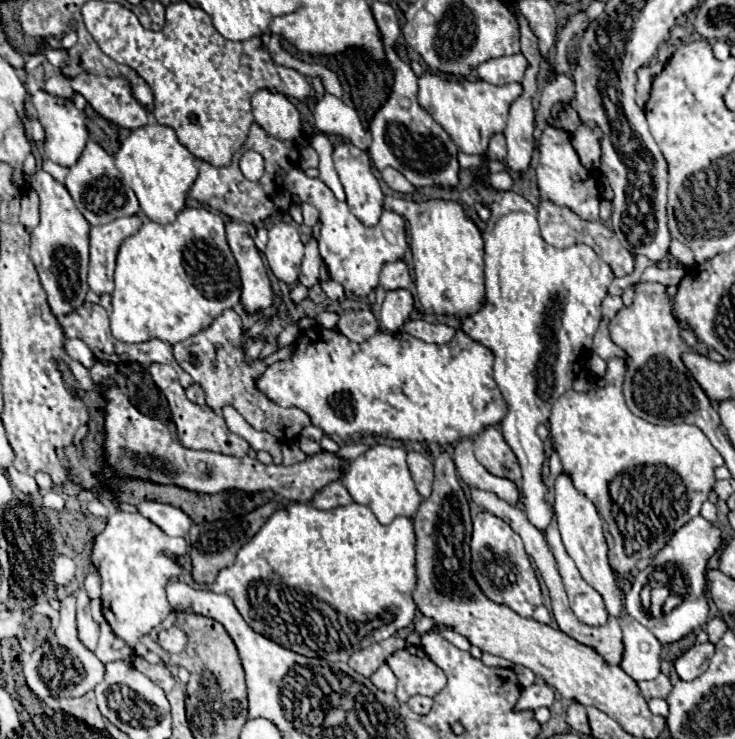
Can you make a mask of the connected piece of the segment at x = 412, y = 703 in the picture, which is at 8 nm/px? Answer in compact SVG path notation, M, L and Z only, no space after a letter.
M412 696L408 700L408 706L416 712L416 714L428 714L432 708L432 700L426 696Z

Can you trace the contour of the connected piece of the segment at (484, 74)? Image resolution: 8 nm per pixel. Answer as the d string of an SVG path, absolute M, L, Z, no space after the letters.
M512 54L512 56L500 56L488 62L482 62L476 70L484 82L500 86L510 82L520 82L526 68L528 68L528 62L524 60L524 56Z

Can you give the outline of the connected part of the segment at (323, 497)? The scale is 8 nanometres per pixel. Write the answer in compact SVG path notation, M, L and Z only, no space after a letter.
M340 480L326 484L312 498L312 506L318 508L318 510L330 510L330 508L344 506L344 504L350 504L350 502L352 502L352 496L348 494L348 490L342 486Z

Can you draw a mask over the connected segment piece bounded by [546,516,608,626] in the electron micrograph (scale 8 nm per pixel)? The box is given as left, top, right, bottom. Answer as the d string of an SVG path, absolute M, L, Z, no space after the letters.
M552 516L550 528L546 532L546 540L552 546L552 552L558 560L560 566L560 576L564 580L566 592L568 592L568 600L570 600L570 608L576 614L576 618L588 626L602 626L608 618L604 600L600 596L600 592L596 592L578 572L574 560L566 554L566 548L560 540L560 532L556 526L556 518Z

